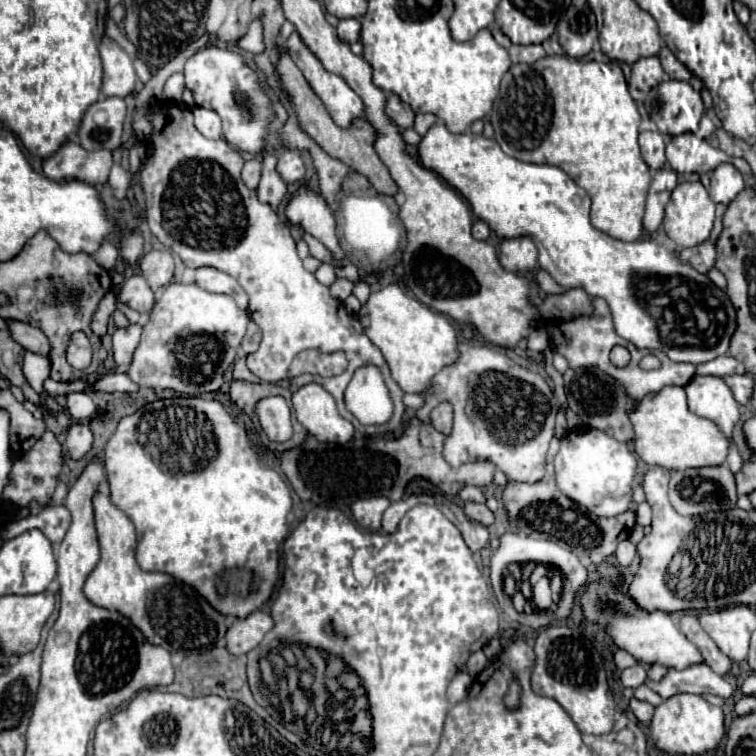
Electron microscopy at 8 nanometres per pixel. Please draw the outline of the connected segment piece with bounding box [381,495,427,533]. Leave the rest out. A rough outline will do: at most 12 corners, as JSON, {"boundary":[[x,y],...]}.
{"boundary":[[405,497],[391,503],[383,515],[381,529],[393,533],[415,503],[425,503],[427,497]]}

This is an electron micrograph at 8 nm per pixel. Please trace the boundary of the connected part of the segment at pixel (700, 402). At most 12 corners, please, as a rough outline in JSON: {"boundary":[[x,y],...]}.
{"boundary":[[721,377],[685,385],[689,411],[731,439],[739,403]]}

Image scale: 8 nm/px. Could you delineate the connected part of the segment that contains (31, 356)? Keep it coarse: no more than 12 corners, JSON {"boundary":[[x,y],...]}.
{"boundary":[[25,353],[23,373],[29,379],[49,377],[49,359]]}

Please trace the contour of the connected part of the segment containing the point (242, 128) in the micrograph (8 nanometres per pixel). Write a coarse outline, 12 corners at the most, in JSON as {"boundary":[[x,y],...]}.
{"boundary":[[215,45],[185,63],[199,107],[223,135],[263,149],[271,99],[243,55]]}

